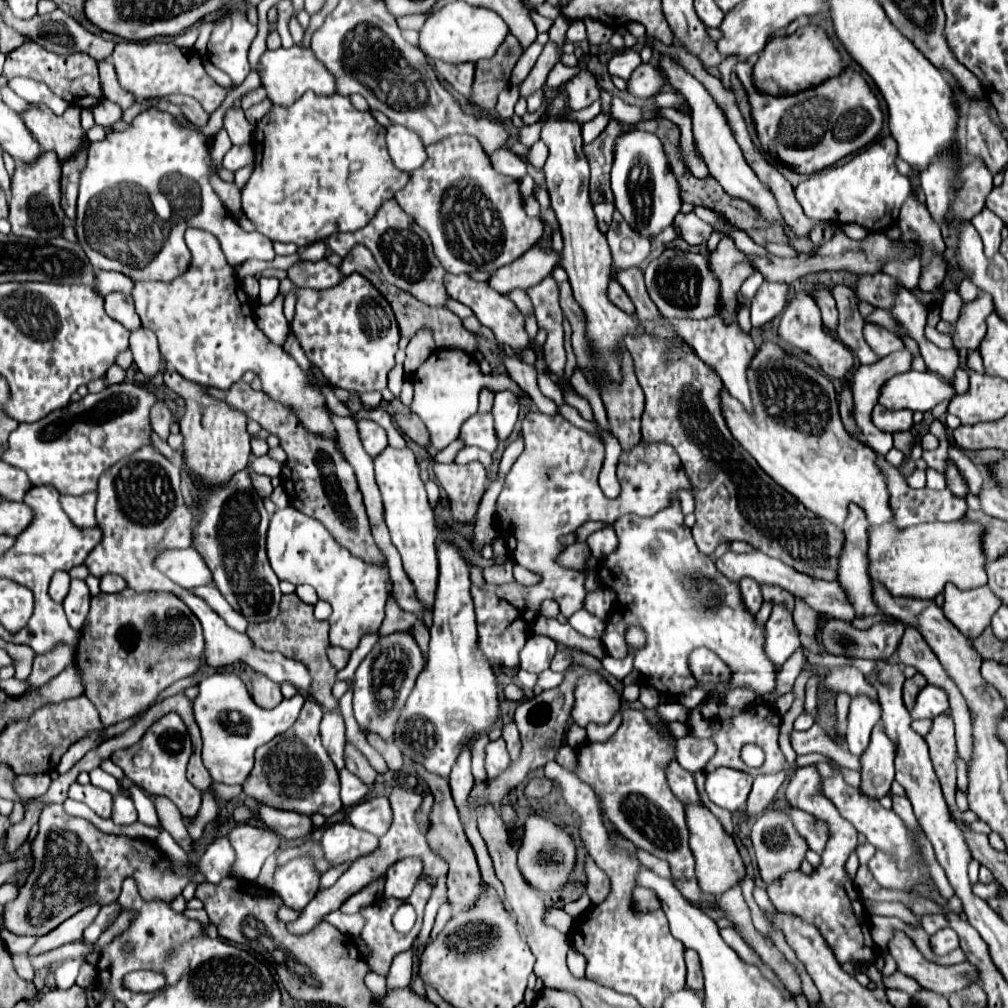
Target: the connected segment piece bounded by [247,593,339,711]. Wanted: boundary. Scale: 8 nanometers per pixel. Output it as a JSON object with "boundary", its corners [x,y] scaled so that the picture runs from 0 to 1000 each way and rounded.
{"boundary":[[[293,588],[281,590],[279,600],[277,600],[277,610],[269,616],[257,618],[257,620],[247,620],[245,630],[253,640],[279,640],[277,646],[283,648],[285,652],[291,652],[295,656],[301,656],[311,672],[311,682],[313,686],[318,686],[318,699],[322,705],[334,705],[336,703],[336,693],[330,691],[328,684],[332,678],[334,664],[326,658],[324,654],[324,642],[326,642],[326,616],[314,616],[311,610],[311,600],[301,598]]]}

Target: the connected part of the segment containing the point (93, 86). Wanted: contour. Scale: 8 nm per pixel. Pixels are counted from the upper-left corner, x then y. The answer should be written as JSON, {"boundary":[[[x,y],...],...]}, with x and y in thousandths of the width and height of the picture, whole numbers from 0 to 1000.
{"boundary":[[[23,43],[15,51],[7,55],[5,68],[3,68],[7,78],[13,76],[29,76],[35,80],[45,82],[57,96],[64,98],[68,104],[80,106],[80,108],[90,108],[102,98],[102,90],[98,84],[98,70],[94,61],[88,57],[82,57],[80,53],[74,53],[74,57],[59,57],[57,53],[51,53],[39,45],[33,43]]]}

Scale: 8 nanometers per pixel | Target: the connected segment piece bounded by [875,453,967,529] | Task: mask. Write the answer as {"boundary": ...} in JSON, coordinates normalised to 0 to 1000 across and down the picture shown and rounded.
{"boundary":[[[868,449],[868,463],[872,463],[872,467],[878,471],[878,479],[880,479],[880,487],[882,487],[882,501],[884,501],[884,507],[886,507],[884,519],[890,525],[900,525],[904,521],[920,519],[920,517],[949,517],[949,515],[953,515],[959,509],[957,495],[947,493],[941,485],[936,485],[936,487],[928,487],[928,485],[922,485],[922,483],[904,485],[898,479],[892,463],[886,463],[878,455],[878,451]]]}

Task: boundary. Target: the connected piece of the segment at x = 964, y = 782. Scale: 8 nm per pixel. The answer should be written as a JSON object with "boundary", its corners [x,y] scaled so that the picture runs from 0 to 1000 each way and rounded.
{"boundary":[[[949,749],[949,780],[958,788],[960,779],[960,765],[957,755]]]}

